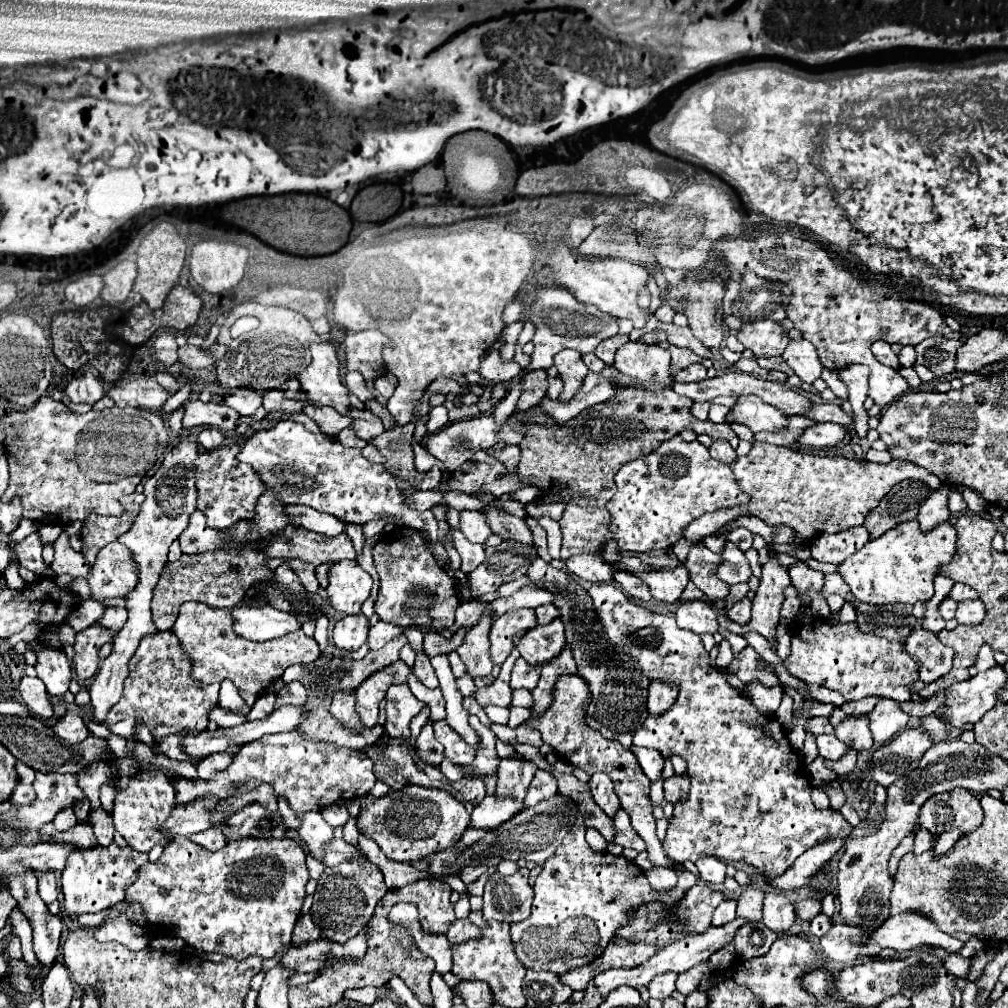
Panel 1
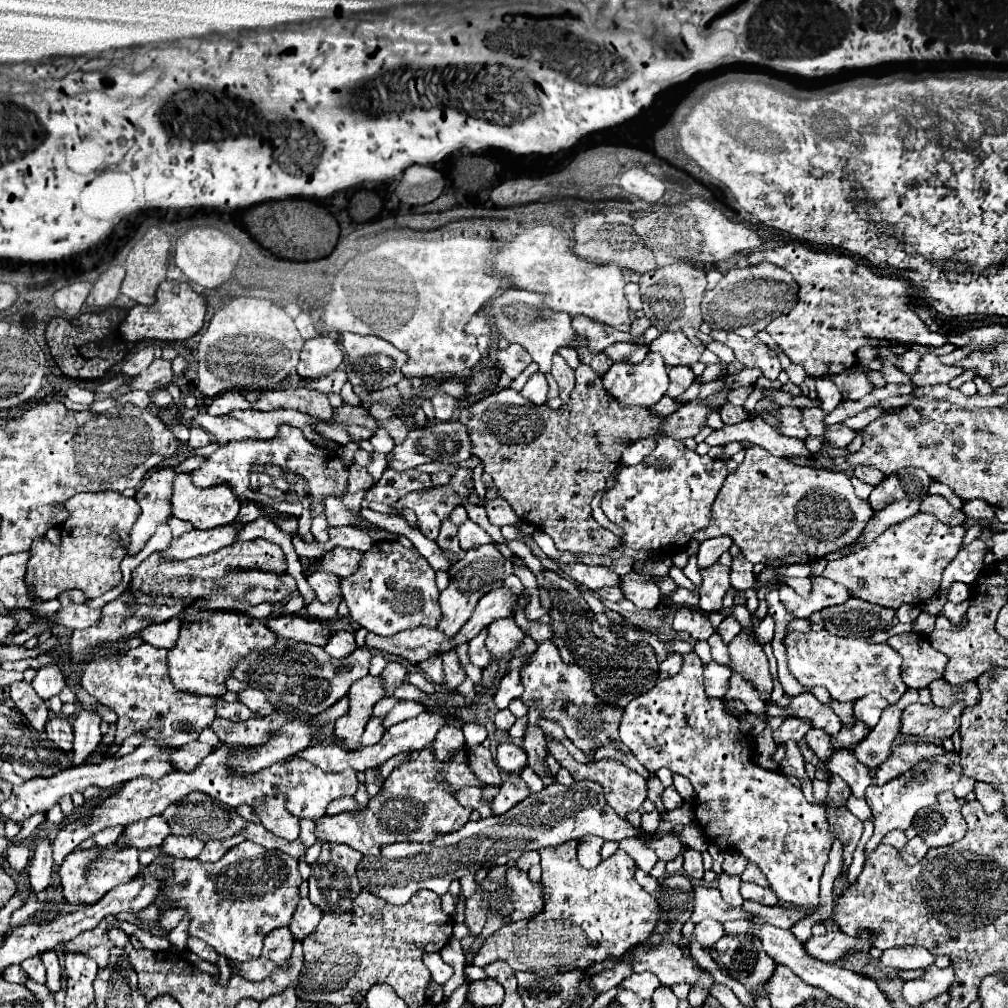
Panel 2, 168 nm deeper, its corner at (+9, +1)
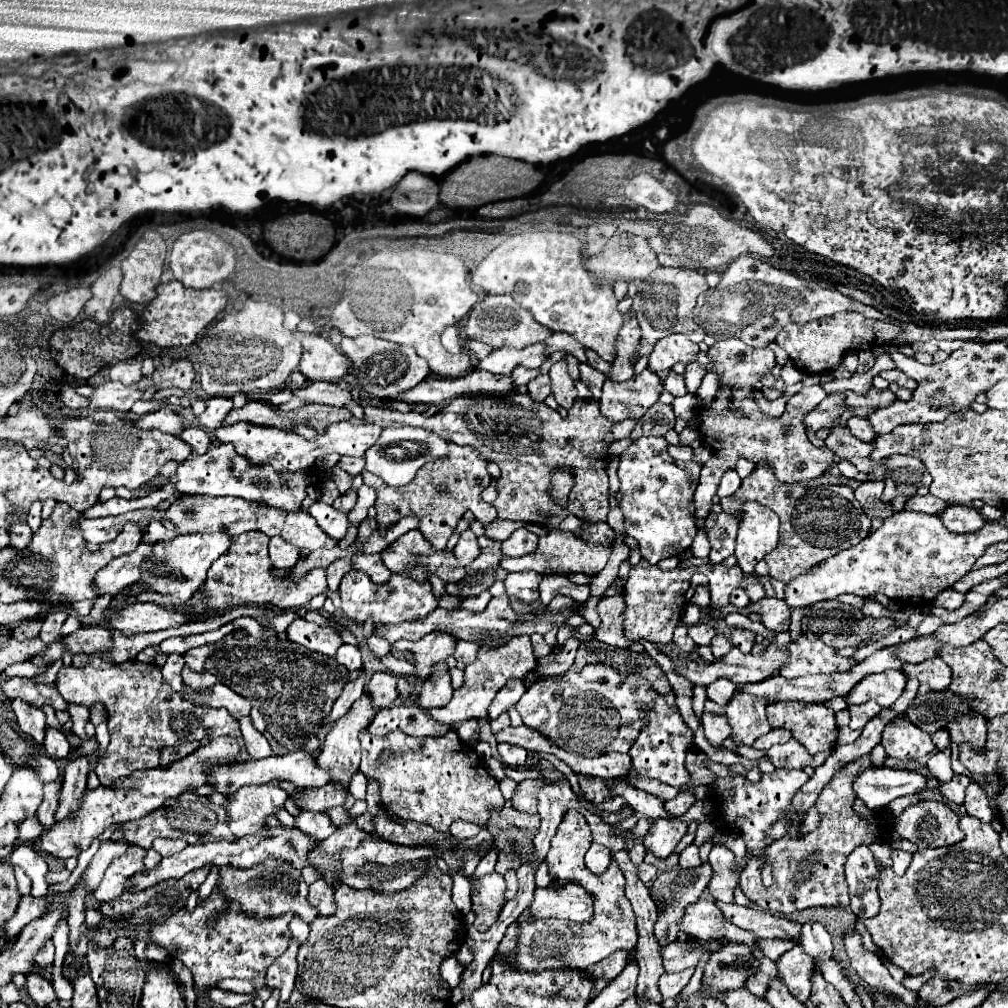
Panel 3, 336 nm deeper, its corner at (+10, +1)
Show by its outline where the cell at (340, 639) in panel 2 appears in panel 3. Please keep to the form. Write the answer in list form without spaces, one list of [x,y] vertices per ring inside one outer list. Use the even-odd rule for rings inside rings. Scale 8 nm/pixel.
[[[341,645],[337,649],[337,663],[345,665],[349,671],[355,671],[355,669],[361,669],[361,651],[355,647],[355,645]]]

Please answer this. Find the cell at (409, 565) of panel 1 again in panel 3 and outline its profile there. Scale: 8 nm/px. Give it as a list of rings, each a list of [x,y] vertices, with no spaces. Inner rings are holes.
[[[349,571],[339,585],[339,595],[341,595],[341,609],[343,613],[357,623],[365,623],[369,617],[373,619],[375,625],[399,625],[405,621],[423,621],[429,613],[433,613],[439,607],[439,601],[433,593],[431,581],[417,583],[415,579],[393,573],[391,579],[383,585],[375,585],[369,575],[361,571]]]

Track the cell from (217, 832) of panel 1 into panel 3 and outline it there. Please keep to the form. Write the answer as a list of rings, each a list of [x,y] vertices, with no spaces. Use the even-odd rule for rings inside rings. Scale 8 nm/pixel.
[[[155,839],[153,841],[153,849],[157,853],[161,853],[163,857],[169,857],[169,855],[175,855],[179,851],[183,851],[187,847],[187,841],[185,839],[177,839],[177,841],[169,841],[169,839]]]

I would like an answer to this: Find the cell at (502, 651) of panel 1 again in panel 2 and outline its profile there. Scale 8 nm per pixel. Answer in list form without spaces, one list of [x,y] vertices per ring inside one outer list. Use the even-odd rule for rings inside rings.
[[[484,629],[480,635],[476,635],[474,639],[470,639],[470,645],[468,645],[468,657],[470,657],[470,661],[472,661],[476,667],[480,667],[480,669],[484,669],[484,667],[490,665],[490,653],[486,651],[486,645],[484,645],[486,633],[488,633],[488,631]]]

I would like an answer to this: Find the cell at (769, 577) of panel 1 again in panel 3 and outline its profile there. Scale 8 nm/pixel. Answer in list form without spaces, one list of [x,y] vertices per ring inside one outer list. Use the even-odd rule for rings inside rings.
[[[737,689],[731,701],[725,705],[733,729],[731,737],[737,743],[751,745],[757,737],[769,733],[771,725],[767,721],[765,709],[767,709],[767,699],[759,699],[755,695]]]

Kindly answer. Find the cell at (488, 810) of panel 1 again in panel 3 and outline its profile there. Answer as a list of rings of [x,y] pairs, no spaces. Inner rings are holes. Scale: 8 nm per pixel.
[[[533,779],[517,783],[511,805],[521,813],[537,813],[537,791],[533,791]]]

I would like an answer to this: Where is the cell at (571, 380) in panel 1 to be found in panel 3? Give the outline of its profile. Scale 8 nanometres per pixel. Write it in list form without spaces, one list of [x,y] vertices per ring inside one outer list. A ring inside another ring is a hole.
[[[565,359],[553,363],[553,367],[549,369],[549,377],[551,377],[551,389],[553,389],[553,395],[559,403],[559,407],[565,407],[569,409],[575,401],[575,383],[571,379],[571,375],[567,373],[567,363]]]

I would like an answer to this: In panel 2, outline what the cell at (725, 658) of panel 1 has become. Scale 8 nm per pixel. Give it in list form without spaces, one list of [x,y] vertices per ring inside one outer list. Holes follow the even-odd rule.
[[[708,663],[704,667],[704,685],[706,685],[706,695],[722,699],[728,691],[728,681],[732,677],[732,671],[726,665],[718,663]]]

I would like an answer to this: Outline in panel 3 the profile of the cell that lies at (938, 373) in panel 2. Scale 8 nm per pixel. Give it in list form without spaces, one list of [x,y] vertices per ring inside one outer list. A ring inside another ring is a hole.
[[[891,369],[891,371],[881,371],[881,377],[883,379],[887,379],[889,383],[899,383],[901,387],[907,387],[907,389],[915,389],[917,387],[917,381],[913,381],[913,379],[909,379],[903,371],[899,371],[899,369]]]

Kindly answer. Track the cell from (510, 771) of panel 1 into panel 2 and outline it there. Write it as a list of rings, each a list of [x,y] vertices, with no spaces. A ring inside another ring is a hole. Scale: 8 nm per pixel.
[[[500,743],[496,763],[504,773],[516,773],[526,767],[526,753],[516,743]]]

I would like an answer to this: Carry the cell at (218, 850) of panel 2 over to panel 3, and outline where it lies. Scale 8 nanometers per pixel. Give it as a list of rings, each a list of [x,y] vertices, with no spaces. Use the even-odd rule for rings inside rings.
[[[203,865],[199,869],[193,869],[191,873],[187,873],[185,877],[181,879],[171,879],[171,881],[165,881],[165,883],[159,883],[157,887],[151,887],[149,891],[143,891],[143,893],[125,893],[123,897],[119,899],[113,899],[109,903],[103,903],[99,907],[99,911],[105,915],[105,921],[103,925],[99,927],[99,931],[87,931],[85,937],[89,937],[91,941],[95,939],[99,945],[111,945],[117,937],[131,937],[131,935],[141,935],[145,931],[149,931],[153,925],[157,923],[163,923],[165,919],[169,919],[169,915],[181,911],[185,907],[185,899],[207,879],[207,875],[211,873],[211,865]]]

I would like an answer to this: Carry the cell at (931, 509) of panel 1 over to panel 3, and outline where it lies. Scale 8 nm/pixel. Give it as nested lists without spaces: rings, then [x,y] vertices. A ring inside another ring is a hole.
[[[951,505],[943,509],[939,513],[939,519],[949,531],[955,531],[955,533],[973,533],[981,529],[981,525],[985,525],[983,515],[977,509],[965,507],[965,505]]]

